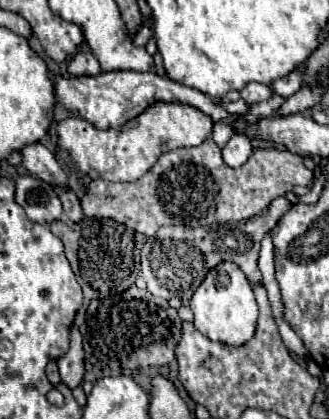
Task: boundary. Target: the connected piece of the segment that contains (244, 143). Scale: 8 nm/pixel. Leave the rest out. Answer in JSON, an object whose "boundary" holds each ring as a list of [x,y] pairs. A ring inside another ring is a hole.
{"boundary":[[[233,134],[233,138],[223,148],[223,160],[227,166],[239,168],[241,164],[247,162],[251,152],[253,152],[251,138],[247,138],[247,134]]]}

